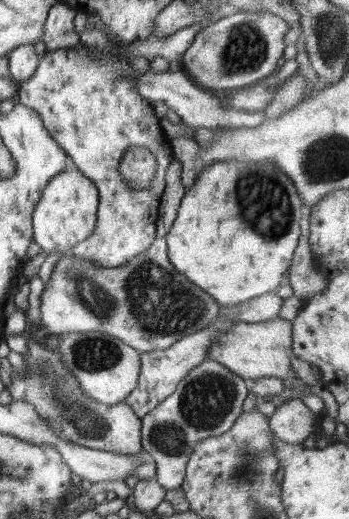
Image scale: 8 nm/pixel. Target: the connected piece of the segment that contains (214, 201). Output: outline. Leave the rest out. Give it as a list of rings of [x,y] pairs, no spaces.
[[[226,161],[200,170],[184,197],[167,233],[170,263],[193,284],[203,289],[220,306],[234,306],[259,295],[277,291],[285,271],[291,267],[300,237],[302,199],[294,182],[272,161]]]

